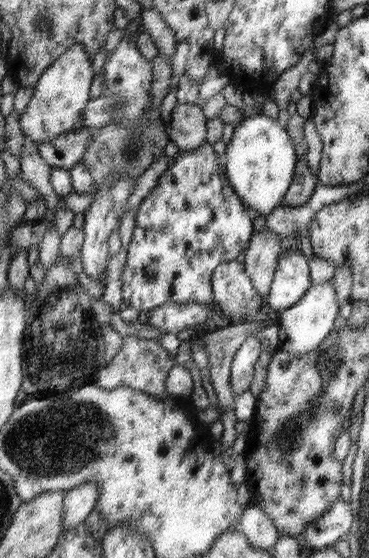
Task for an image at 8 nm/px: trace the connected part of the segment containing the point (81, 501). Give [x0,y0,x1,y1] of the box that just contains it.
[64,485,98,530]

